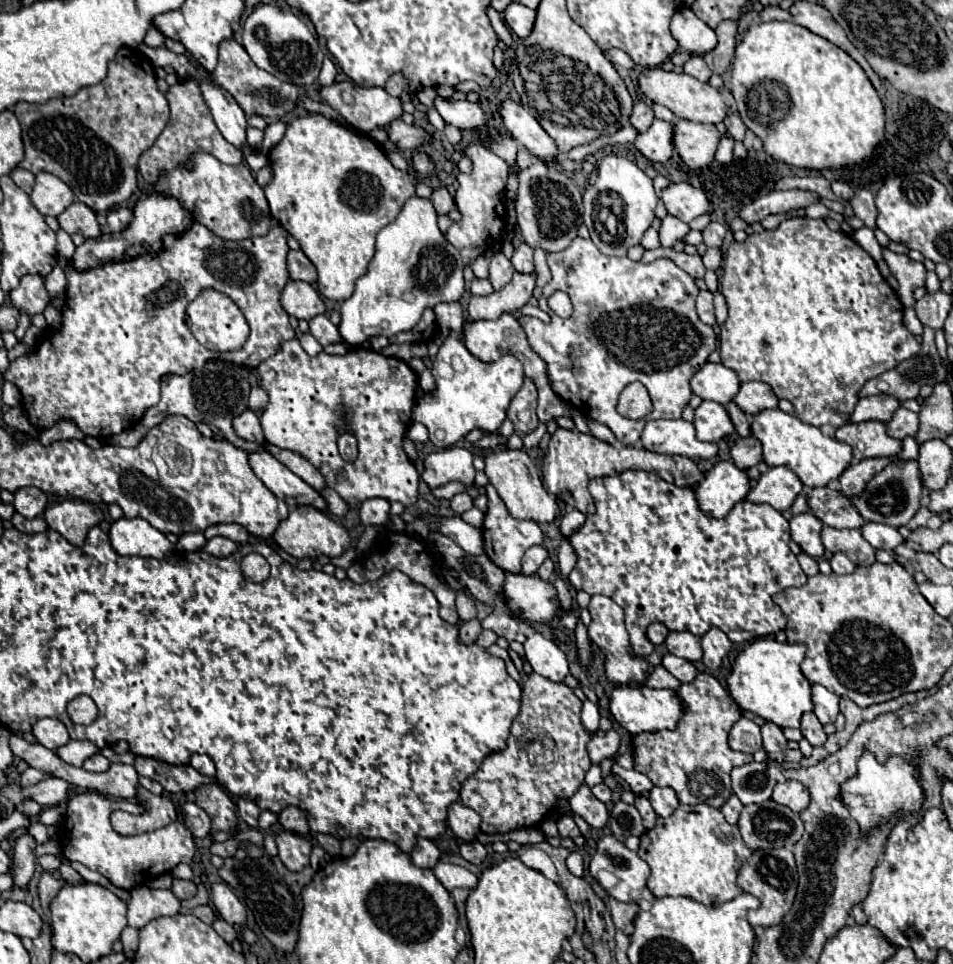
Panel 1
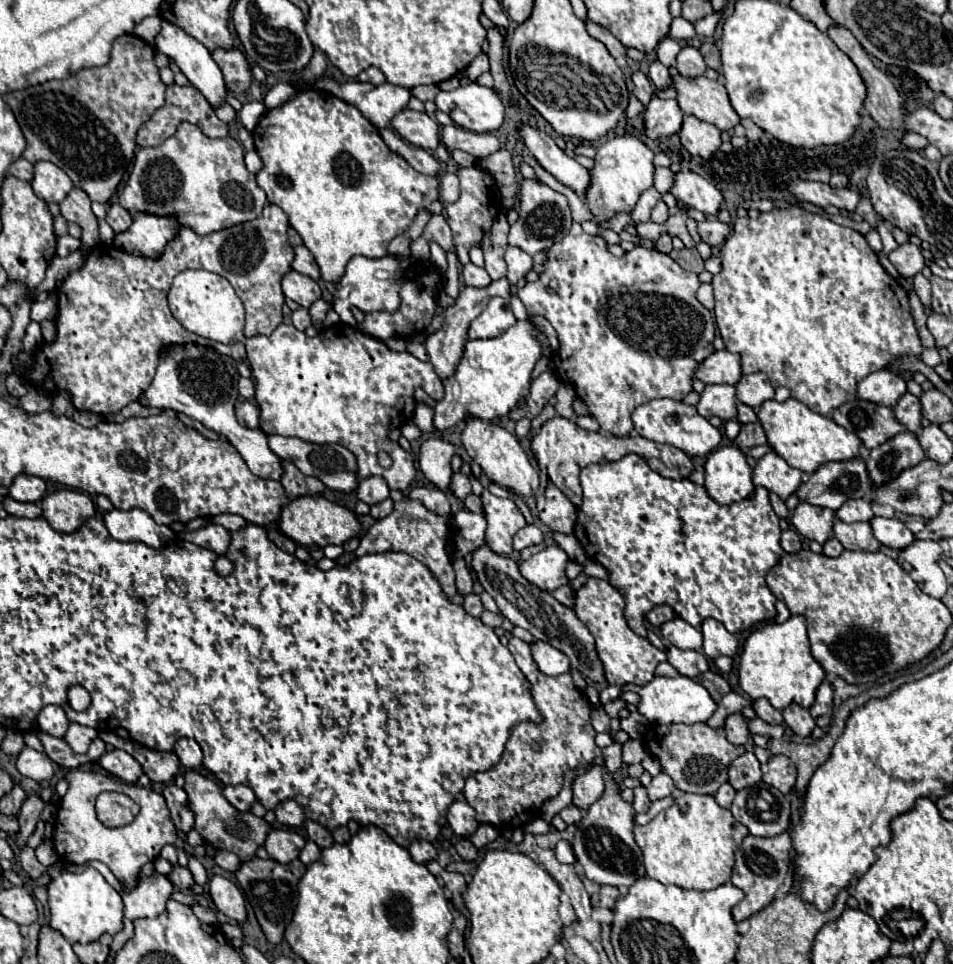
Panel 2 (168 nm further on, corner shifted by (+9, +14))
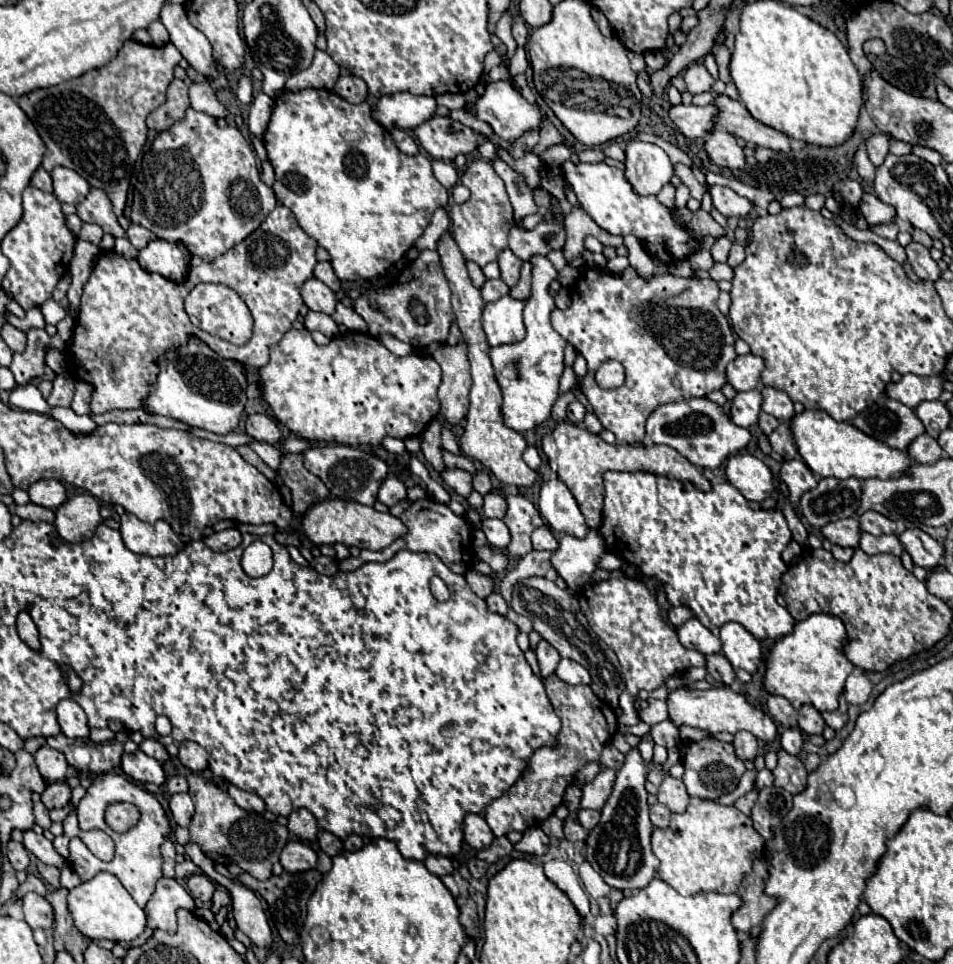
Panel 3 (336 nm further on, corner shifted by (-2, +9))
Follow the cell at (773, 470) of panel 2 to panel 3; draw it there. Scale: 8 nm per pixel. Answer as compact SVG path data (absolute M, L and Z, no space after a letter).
M790 460L784 462L780 468L780 480L788 486L788 502L792 506L798 506L800 496L816 486L814 474L808 470L808 466L802 460Z

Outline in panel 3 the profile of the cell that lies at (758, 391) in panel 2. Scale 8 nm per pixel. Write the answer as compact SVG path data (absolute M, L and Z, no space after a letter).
M772 386L762 388L762 410L778 420L790 420L794 416L794 406L788 394Z

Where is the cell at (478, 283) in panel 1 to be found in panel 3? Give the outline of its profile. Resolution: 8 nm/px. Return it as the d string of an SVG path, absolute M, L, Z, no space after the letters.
M486 280L486 284L482 286L482 298L484 298L486 302L494 302L494 300L506 296L508 290L510 290L510 288L508 288L502 280Z

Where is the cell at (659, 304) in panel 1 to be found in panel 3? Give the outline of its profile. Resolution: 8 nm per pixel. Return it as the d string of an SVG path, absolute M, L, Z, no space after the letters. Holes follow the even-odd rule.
M632 266L622 274L614 276L602 270L584 268L580 278L570 290L570 306L566 310L554 308L552 326L554 330L576 348L588 362L590 374L584 378L582 392L586 394L594 414L600 418L602 426L610 430L618 442L638 444L644 438L644 422L648 414L666 402L680 402L688 398L700 398L714 390L720 390L726 384L724 368L736 358L734 352L734 332L726 316L718 310L716 298L720 290L718 284L708 278L676 278L672 274L656 274L652 278L642 278ZM618 360L626 370L626 380L620 388L602 390L594 382L594 370L606 362Z

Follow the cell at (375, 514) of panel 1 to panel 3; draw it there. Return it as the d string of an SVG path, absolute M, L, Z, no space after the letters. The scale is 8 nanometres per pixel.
M388 476L382 484L380 484L380 492L378 492L378 500L386 506L394 506L396 502L406 498L406 486L402 480L398 480L396 476Z

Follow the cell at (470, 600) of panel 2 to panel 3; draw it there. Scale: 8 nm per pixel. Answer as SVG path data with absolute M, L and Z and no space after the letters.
M492 592L484 602L488 606L488 612L496 612L496 614L506 614L508 612L508 604L504 602L504 598L498 592Z

